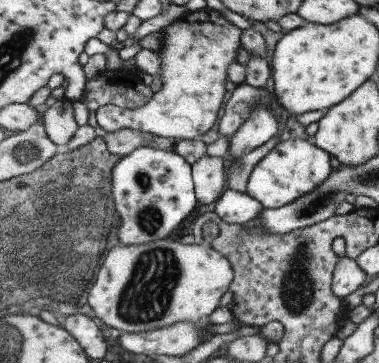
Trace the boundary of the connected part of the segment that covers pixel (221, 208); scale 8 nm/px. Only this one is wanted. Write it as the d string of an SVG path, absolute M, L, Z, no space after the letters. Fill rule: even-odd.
M224 189L215 201L214 213L229 224L241 225L260 215L262 206L246 192Z

